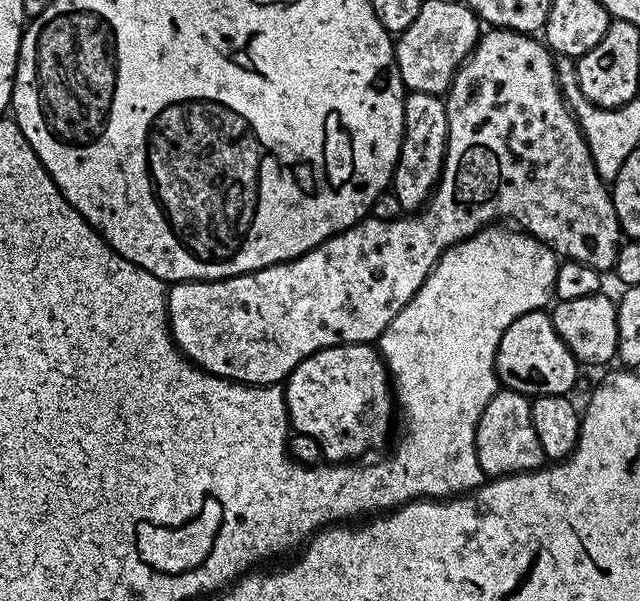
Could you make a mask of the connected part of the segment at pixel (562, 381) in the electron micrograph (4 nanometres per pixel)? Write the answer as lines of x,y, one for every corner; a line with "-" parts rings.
529,312
504,330
500,346
496,350
494,372
502,388
511,388
522,396
565,396
573,393
578,380
580,365
568,346
556,334
556,326
550,320
550,312

